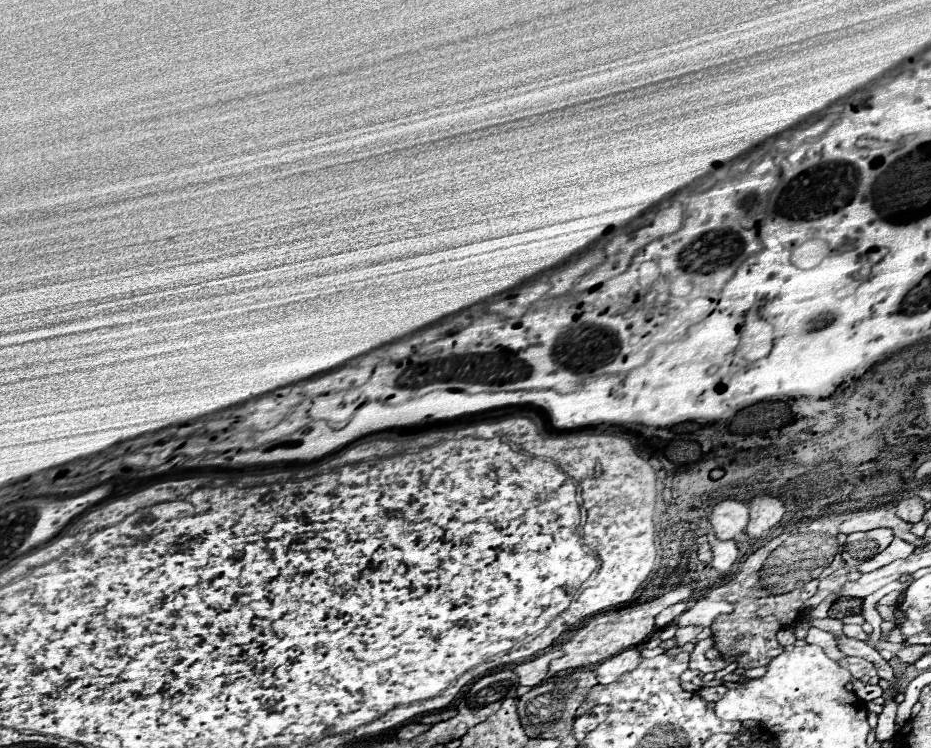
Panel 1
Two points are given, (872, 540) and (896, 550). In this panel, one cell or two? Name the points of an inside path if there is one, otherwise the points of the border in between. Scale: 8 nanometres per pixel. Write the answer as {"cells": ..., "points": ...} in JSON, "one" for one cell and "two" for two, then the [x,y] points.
{"cells":"two","points":[[856,569],[862,562],[872,559],[875,555],[881,553],[881,551],[884,551],[893,542],[894,538]]}

